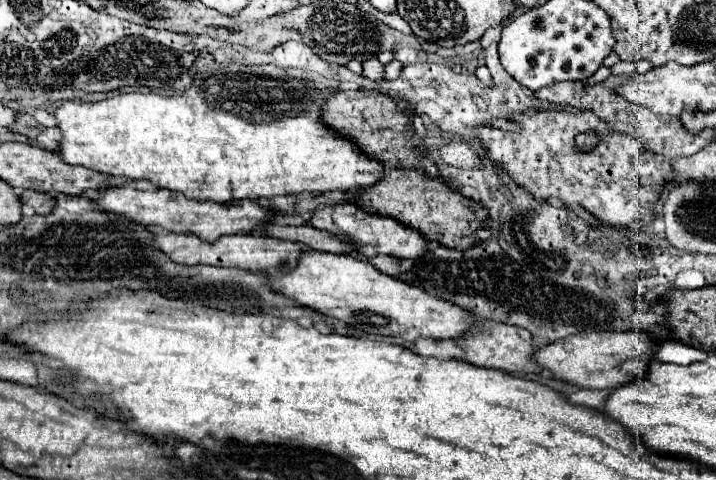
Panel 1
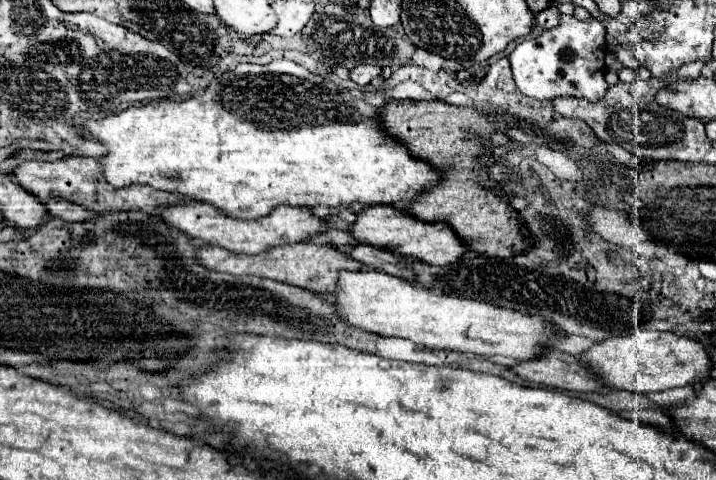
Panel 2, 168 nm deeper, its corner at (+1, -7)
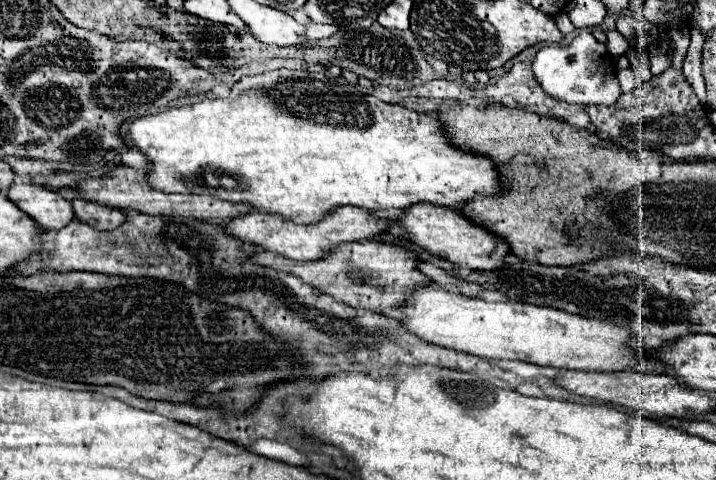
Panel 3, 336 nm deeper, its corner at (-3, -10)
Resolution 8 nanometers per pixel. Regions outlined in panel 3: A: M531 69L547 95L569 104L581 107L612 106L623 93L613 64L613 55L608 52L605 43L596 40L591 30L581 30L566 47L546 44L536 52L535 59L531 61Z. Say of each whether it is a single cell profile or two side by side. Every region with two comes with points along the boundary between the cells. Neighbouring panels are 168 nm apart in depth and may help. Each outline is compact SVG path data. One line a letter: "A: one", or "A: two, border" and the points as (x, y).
A: one

